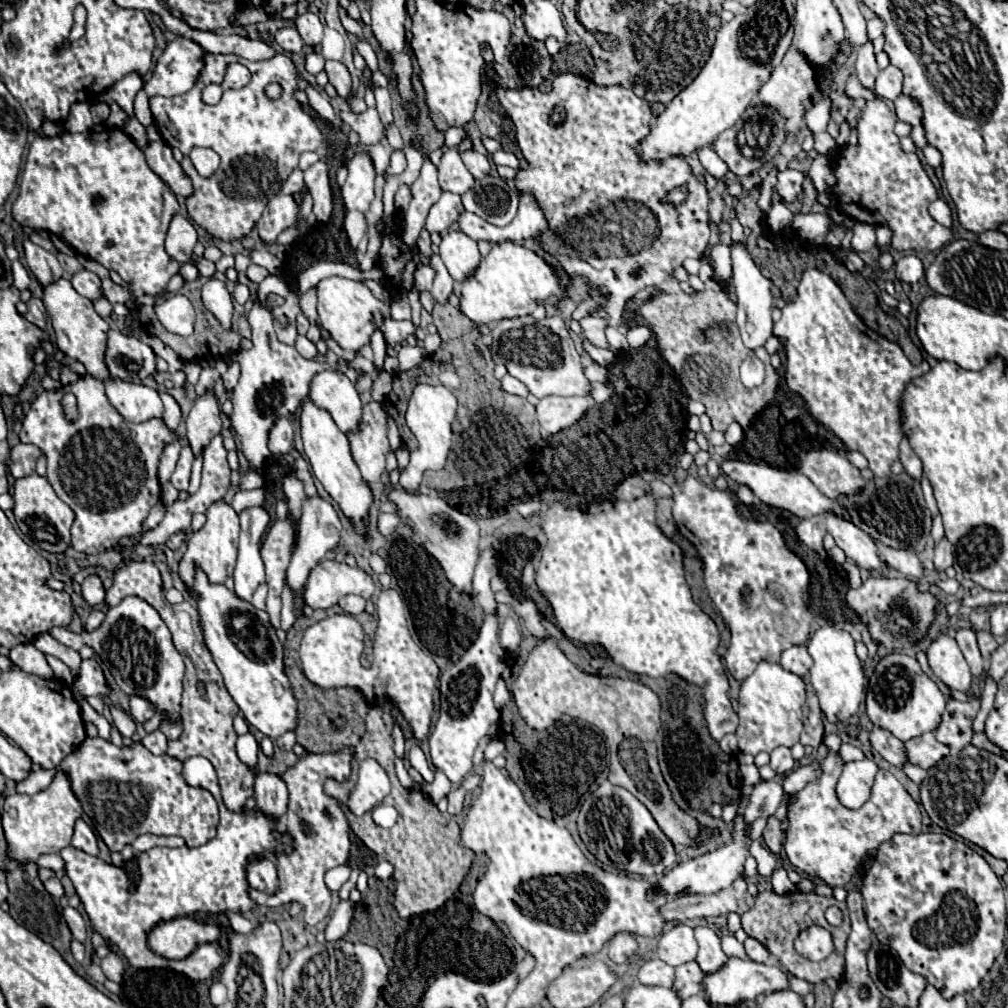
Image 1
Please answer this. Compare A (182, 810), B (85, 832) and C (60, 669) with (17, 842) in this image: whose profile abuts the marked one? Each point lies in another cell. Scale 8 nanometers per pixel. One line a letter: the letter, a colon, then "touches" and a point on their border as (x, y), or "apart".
A: touches (72, 788)
B: touches (73, 830)
C: apart

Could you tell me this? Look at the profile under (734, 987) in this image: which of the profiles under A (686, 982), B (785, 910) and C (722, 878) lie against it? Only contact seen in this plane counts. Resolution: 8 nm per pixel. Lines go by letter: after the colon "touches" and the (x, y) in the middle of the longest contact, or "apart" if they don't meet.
A: touches (702, 984)
B: touches (781, 967)
C: apart

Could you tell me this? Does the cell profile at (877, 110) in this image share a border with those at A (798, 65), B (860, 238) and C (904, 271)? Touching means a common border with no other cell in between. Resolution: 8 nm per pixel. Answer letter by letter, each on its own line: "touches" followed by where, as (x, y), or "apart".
A: apart
B: touches (866, 222)
C: touches (912, 253)

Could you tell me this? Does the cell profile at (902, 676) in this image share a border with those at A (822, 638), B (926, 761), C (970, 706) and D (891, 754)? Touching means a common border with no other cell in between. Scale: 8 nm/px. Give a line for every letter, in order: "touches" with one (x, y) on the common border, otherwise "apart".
A: touches (864, 691)
B: touches (919, 735)
C: touches (941, 715)
D: touches (889, 732)

